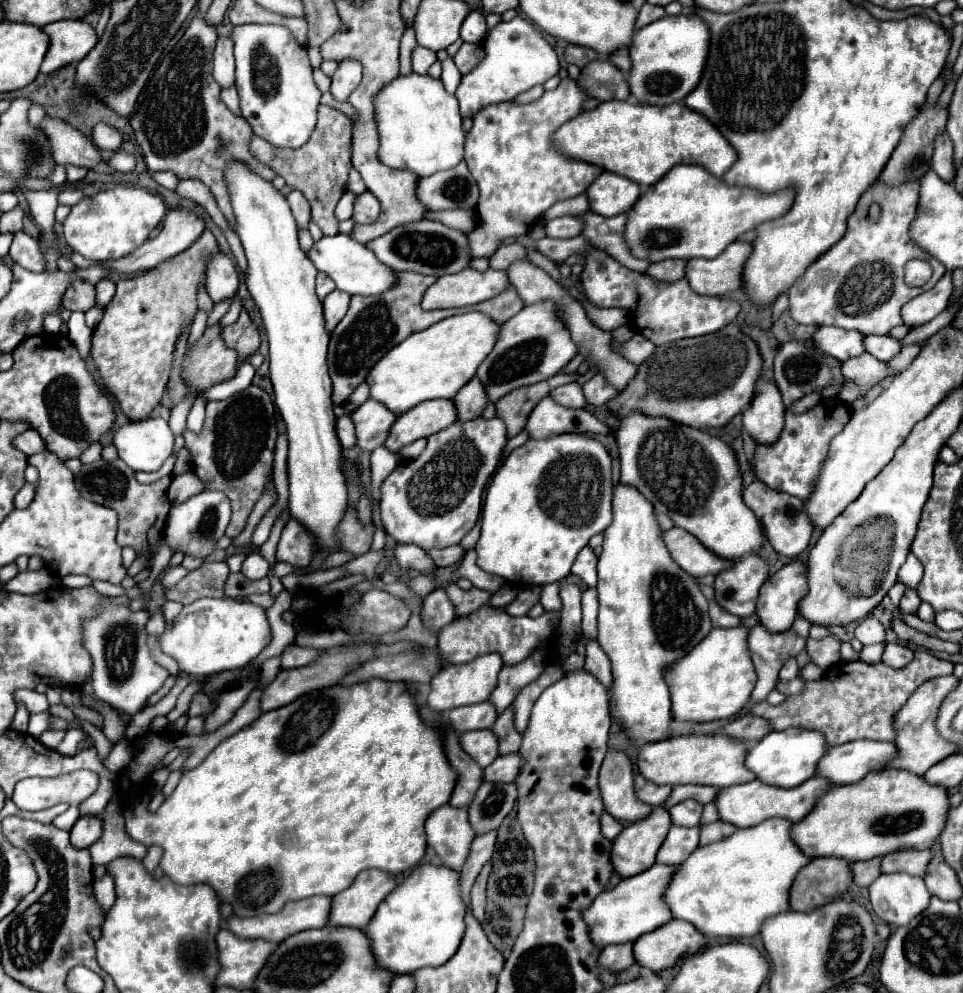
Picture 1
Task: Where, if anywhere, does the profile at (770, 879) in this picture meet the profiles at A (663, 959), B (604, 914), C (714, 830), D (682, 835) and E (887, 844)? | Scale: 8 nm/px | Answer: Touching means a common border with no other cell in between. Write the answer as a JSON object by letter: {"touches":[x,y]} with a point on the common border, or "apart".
{"A":{"touches":[693,926]},"B":{"touches":[665,893]},"C":{"touches":[718,840]},"D":{"touches":[688,856]},"E":{"touches":[797,844]}}

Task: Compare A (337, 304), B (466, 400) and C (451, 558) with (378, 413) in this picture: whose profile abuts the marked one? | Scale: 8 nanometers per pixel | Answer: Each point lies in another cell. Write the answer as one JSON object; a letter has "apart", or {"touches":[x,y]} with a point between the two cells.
{"A":"apart","B":"apart","C":"apart"}

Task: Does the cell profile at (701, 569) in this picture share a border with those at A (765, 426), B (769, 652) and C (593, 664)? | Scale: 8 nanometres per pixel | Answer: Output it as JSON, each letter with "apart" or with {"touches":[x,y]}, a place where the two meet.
{"A":"apart","B":"apart","C":"apart"}

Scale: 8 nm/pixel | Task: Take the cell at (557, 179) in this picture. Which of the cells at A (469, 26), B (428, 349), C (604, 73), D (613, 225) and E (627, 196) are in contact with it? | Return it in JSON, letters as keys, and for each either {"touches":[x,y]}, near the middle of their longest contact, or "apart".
{"A":"apart","B":"apart","C":{"touches":[581,89]},"D":"apart","E":{"touches":[593,181]}}

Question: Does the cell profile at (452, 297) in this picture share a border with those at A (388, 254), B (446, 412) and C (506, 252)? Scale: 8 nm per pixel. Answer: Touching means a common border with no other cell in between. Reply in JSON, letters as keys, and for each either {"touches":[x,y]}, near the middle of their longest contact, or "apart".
{"A":{"touches":[453,273]},"B":"apart","C":{"touches":[496,268]}}

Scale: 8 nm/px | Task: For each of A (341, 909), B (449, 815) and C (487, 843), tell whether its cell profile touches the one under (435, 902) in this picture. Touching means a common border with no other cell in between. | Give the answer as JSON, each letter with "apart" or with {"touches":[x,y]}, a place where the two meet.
{"A":{"touches":[381,902]},"B":{"touches":[449,867]},"C":{"touches":[460,890]}}

